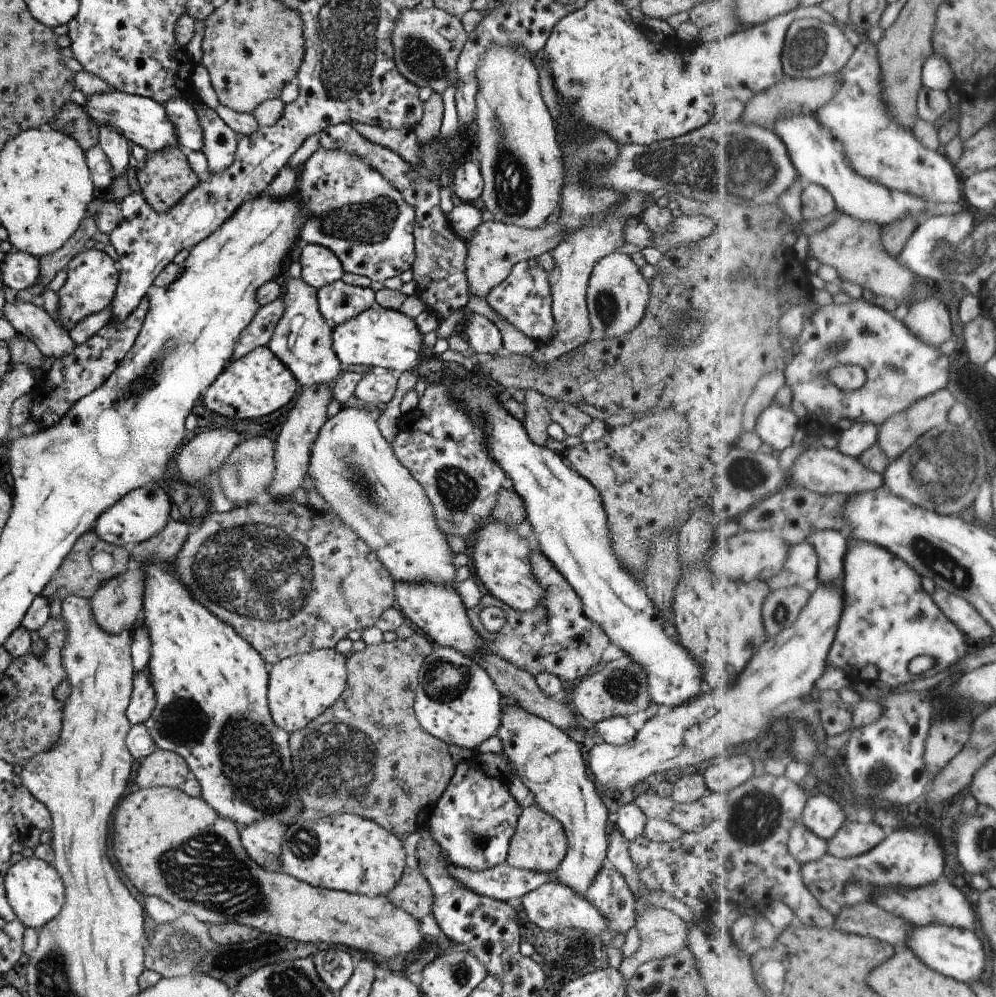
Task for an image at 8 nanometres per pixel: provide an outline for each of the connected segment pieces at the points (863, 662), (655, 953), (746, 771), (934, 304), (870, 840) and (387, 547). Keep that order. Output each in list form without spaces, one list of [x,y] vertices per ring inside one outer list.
[[[848,540],[844,613],[828,660],[847,673],[853,686],[860,682],[903,686],[915,678],[909,672],[913,658],[930,656],[935,662],[933,672],[939,674],[973,650],[968,635],[923,590],[922,576],[908,562],[877,543]]]
[[[649,906],[635,912],[634,928],[639,936],[637,953],[623,959],[616,970],[629,981],[637,966],[648,960],[674,955],[686,946],[686,924],[672,911]]]
[[[719,756],[703,772],[704,785],[711,793],[729,793],[755,776],[749,756]]]
[[[935,296],[911,301],[908,313],[903,319],[908,329],[923,342],[941,346],[953,336],[953,324],[949,308]]]
[[[875,820],[865,824],[847,822],[828,840],[828,852],[840,859],[857,858],[879,846],[886,836],[887,832]]]
[[[344,406],[335,416],[325,420],[311,444],[306,474],[330,511],[368,545],[393,582],[433,582],[455,590],[454,577],[458,567],[451,562],[454,552],[449,549],[445,534],[437,527],[433,508],[421,486],[397,461],[388,440],[382,437],[376,421],[370,417],[370,411]]]

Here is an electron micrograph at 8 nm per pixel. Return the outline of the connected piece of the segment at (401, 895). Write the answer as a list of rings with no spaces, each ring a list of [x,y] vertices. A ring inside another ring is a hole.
[[[405,866],[397,884],[386,897],[392,906],[402,909],[417,921],[431,913],[432,892],[424,874],[418,868]]]

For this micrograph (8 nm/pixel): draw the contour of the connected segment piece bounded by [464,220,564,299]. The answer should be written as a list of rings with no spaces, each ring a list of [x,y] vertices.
[[[489,220],[481,222],[473,237],[466,244],[464,274],[468,283],[468,294],[485,296],[497,284],[500,284],[520,261],[535,259],[541,254],[551,252],[564,238],[564,228],[559,224],[544,224],[535,229],[523,229],[511,224],[502,224]]]

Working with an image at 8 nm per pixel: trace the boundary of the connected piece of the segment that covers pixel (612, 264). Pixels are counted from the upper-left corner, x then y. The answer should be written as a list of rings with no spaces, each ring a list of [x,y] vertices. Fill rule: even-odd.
[[[613,252],[599,259],[591,270],[586,289],[590,340],[615,339],[629,333],[641,320],[648,298],[649,285],[629,255]]]

